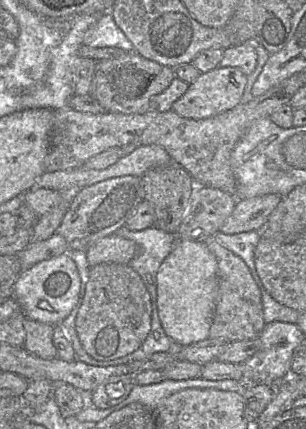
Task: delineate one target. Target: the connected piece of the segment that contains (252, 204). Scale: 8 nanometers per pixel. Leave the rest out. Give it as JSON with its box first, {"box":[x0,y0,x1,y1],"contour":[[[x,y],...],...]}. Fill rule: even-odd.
{"box":[220,194,283,234],"contour":[[[266,194],[253,198],[237,199],[232,213],[221,226],[220,232],[237,234],[261,231],[282,198],[283,196],[280,194]]]}

